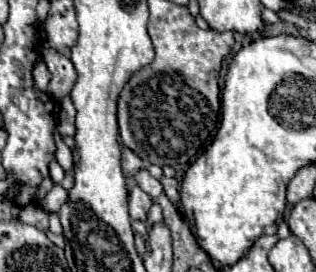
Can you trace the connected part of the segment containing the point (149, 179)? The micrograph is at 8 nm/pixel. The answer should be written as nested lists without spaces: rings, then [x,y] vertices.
[[[148,169],[136,171],[134,179],[136,179],[136,183],[138,183],[150,197],[158,197],[158,195],[162,193],[162,183],[160,183],[158,179],[154,179],[154,177],[148,173]]]

